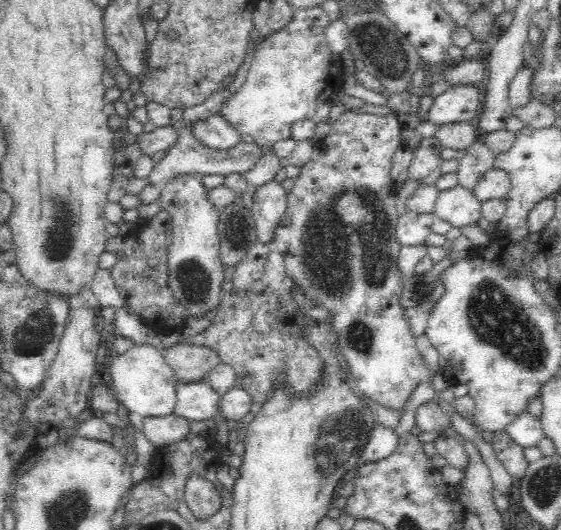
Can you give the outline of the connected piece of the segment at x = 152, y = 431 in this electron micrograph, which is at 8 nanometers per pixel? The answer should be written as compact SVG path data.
M177 415L144 416L142 430L154 446L161 446L182 439L190 433L189 422Z

